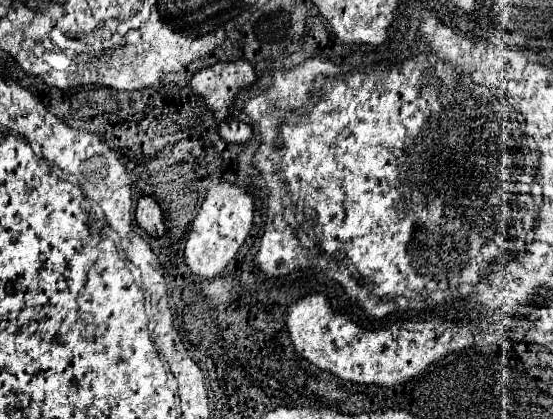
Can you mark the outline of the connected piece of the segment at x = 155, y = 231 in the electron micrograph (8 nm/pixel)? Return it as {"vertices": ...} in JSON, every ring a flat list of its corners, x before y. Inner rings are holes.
{"vertices":[[146,195,136,205,136,221,138,225,152,237,160,237,164,233,164,215,154,197]]}

